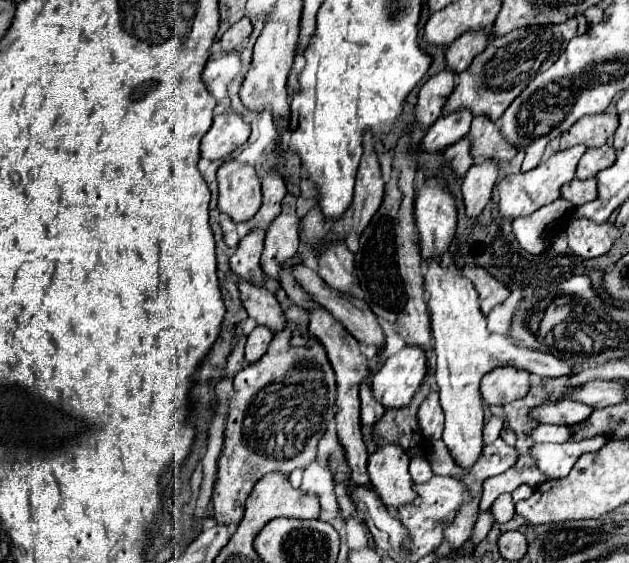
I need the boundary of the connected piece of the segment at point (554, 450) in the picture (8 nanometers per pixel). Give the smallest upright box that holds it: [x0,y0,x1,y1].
[533,437,609,479]

